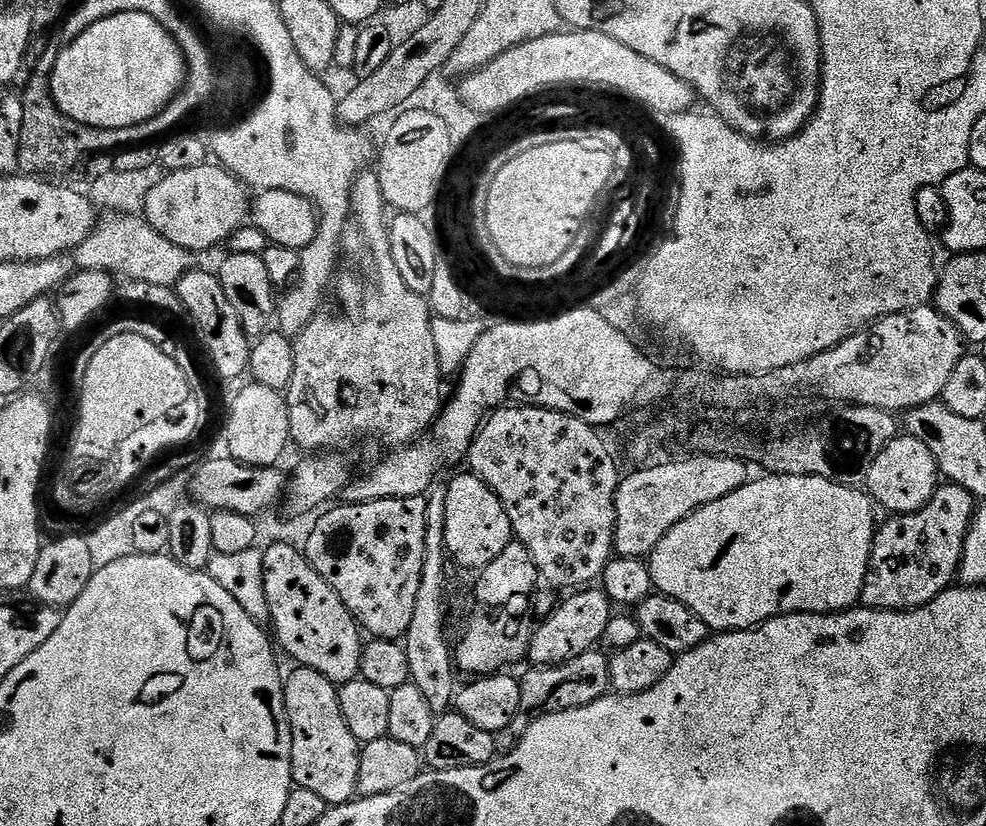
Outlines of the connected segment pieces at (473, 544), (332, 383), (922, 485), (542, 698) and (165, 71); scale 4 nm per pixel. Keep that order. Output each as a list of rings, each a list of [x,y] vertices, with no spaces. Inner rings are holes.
[[[471,474],[456,476],[446,484],[445,546],[454,565],[481,570],[503,554],[514,540],[510,518],[498,494]]]
[[[365,170],[357,176],[356,181],[352,183],[352,211],[350,213],[350,227],[347,229],[346,235],[343,239],[343,245],[352,252],[356,252],[356,276],[360,280],[348,280],[340,288],[340,300],[344,303],[344,316],[324,316],[325,314],[317,314],[313,316],[311,323],[304,327],[303,332],[299,333],[294,340],[294,378],[290,378],[290,386],[286,393],[288,401],[288,413],[290,414],[290,430],[292,431],[292,440],[300,448],[305,448],[303,451],[308,454],[332,454],[337,450],[344,450],[340,448],[348,448],[351,444],[356,444],[359,440],[368,440],[371,436],[377,436],[380,440],[385,440],[386,443],[392,444],[390,446],[407,446],[423,437],[425,433],[431,429],[435,424],[437,416],[442,411],[442,399],[440,400],[440,380],[442,381],[442,373],[440,371],[440,359],[438,358],[438,350],[436,349],[436,341],[438,339],[437,333],[434,331],[434,315],[429,307],[429,301],[423,296],[414,294],[414,290],[410,290],[410,286],[406,286],[406,282],[402,282],[402,274],[398,274],[398,270],[394,266],[394,258],[392,257],[392,247],[390,246],[390,238],[388,237],[388,229],[390,227],[389,217],[386,215],[386,205],[384,202],[384,195],[382,194],[382,182],[379,175],[375,171]]]
[[[907,434],[897,435],[895,440],[890,441],[886,450],[874,458],[874,466],[870,466],[866,481],[867,491],[873,501],[888,514],[905,516],[911,512],[922,510],[938,487],[938,469],[934,454],[926,450],[918,438]]]
[[[593,650],[565,664],[553,664],[550,668],[529,667],[529,672],[519,677],[521,709],[535,718],[590,706],[590,702],[609,695],[608,661],[609,657],[603,651]]]
[[[131,12],[130,14],[114,14],[102,22],[94,22],[94,26],[90,26],[90,30],[83,32],[69,48],[62,50],[51,76],[51,91],[58,110],[73,119],[74,122],[96,128],[126,129],[138,126],[140,123],[146,123],[154,118],[182,91],[185,87],[184,80],[186,81],[186,61],[176,44],[176,40],[158,22],[154,22],[154,18],[150,18],[150,14],[134,14]]]

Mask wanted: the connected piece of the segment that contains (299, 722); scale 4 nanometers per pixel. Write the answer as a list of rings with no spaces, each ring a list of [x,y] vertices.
[[[293,667],[292,673],[287,673],[284,681],[284,701],[286,702],[286,714],[290,722],[290,734],[292,735],[292,782],[297,788],[305,788],[313,794],[318,794],[330,806],[337,804],[348,804],[351,800],[357,799],[358,793],[358,766],[360,765],[361,743],[354,738],[354,734],[350,734],[350,726],[346,726],[346,718],[342,718],[342,706],[340,705],[340,694],[337,685],[331,684],[322,674],[318,674],[318,670],[310,670],[309,668]]]

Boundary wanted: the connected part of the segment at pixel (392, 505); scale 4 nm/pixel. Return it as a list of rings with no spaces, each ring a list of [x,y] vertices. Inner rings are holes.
[[[424,496],[398,497],[365,504],[344,502],[341,505],[341,508],[329,507],[323,513],[325,516],[313,526],[306,547],[308,560],[314,570],[318,570],[318,574],[330,582],[334,594],[342,598],[350,614],[356,618],[356,623],[369,637],[403,641],[413,621],[418,588],[422,582],[426,554],[427,499]]]

